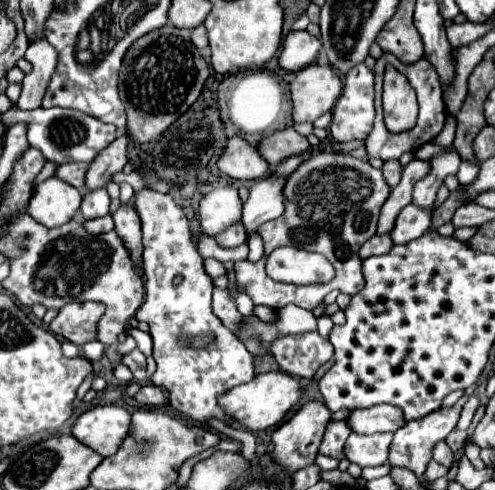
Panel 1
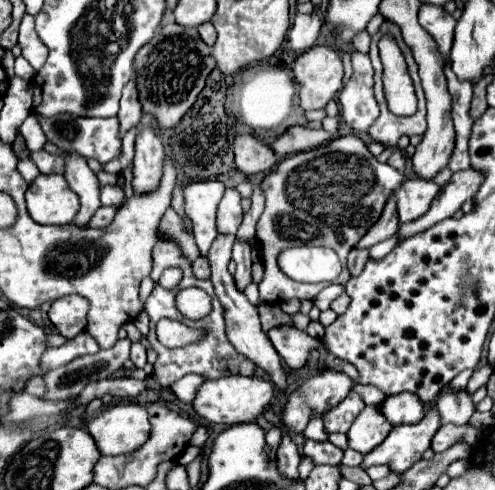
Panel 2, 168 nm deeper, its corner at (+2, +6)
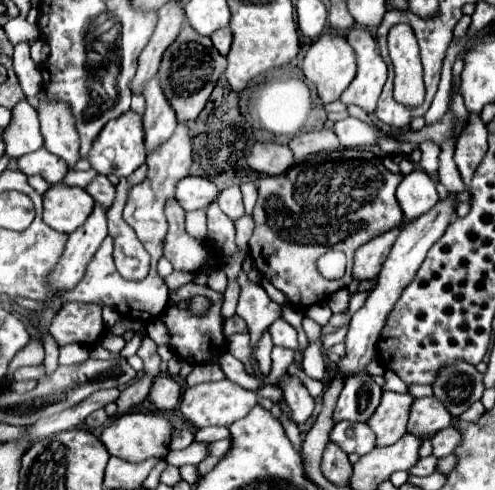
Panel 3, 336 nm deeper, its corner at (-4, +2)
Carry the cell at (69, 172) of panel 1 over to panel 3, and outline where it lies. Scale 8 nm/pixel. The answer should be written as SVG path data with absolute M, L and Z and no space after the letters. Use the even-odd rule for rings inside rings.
M40 148L36 152L30 152L30 154L22 156L22 158L18 158L18 168L26 176L40 174L48 184L60 182L68 172L66 162L58 160L58 156L46 152L46 148Z

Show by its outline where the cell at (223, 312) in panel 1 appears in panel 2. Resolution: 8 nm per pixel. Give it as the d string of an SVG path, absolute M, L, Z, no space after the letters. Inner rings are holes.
M220 234L216 236L216 240L212 242L210 246L210 252L208 252L208 260L210 260L210 270L212 270L212 284L214 284L214 290L224 306L224 318L226 318L226 336L228 340L232 342L232 346L244 354L248 360L252 360L258 368L262 368L270 382L276 384L278 390L286 390L288 382L286 382L286 372L284 372L284 366L280 362L280 356L278 352L274 350L270 338L266 336L266 332L262 332L260 328L260 320L258 320L258 308L254 304L248 302L248 298L236 288L234 280L232 280L232 274L228 272L228 262L232 260L232 244L234 244L234 236L232 234Z

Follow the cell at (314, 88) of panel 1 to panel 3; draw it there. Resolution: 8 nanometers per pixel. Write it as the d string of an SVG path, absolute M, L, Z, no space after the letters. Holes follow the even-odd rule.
M324 34L320 36L308 50L304 64L302 64L302 72L304 76L316 86L318 98L322 100L322 104L330 104L334 100L340 98L340 94L350 86L350 82L356 76L356 60L354 60L354 50L350 48L350 44L346 42L344 36L332 36L332 34Z

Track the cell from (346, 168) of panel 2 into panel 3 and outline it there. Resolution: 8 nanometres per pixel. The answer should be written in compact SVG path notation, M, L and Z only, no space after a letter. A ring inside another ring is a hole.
M354 148L318 154L308 162L296 164L282 176L262 176L258 180L258 202L254 206L256 228L250 238L254 266L296 308L308 308L320 298L346 288L352 282L352 264L348 264L342 280L324 286L314 258L332 248L344 252L348 262L352 262L358 246L398 226L404 218L394 196L400 182L402 174L386 170L372 150Z

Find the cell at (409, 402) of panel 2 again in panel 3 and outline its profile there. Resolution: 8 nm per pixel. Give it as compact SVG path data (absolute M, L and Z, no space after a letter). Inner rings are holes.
M416 398L410 406L408 432L420 438L432 438L438 430L452 424L450 412L438 402L438 398Z

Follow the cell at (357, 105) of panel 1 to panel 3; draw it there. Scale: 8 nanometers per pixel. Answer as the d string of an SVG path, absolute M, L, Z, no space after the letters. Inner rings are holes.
M354 26L352 30L348 30L346 38L356 52L358 72L352 84L340 96L340 100L344 104L356 104L368 114L374 114L382 86L386 82L386 64L380 58L376 40L366 28Z

